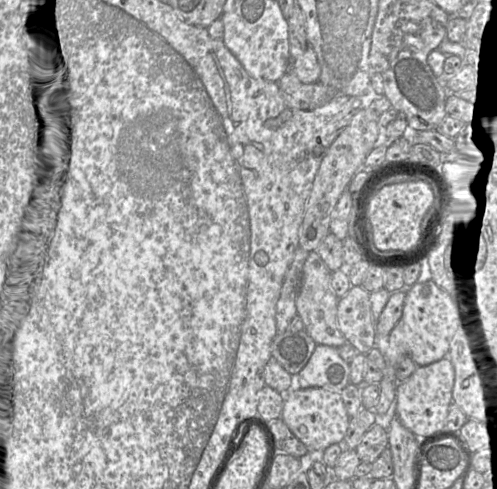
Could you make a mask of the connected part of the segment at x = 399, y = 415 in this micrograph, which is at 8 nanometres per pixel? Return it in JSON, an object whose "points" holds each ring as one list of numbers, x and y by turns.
{"points":[[447,358,417,367,412,375,398,383,395,388,394,406,397,420,416,437,426,437,443,431,452,404,454,379,454,368]]}

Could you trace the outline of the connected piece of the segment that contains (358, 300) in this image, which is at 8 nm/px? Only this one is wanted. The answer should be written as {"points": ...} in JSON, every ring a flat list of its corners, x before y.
{"points":[[353,286,337,305,337,324,345,339,361,353,368,353,376,345,376,319,373,317,370,293,361,286]]}

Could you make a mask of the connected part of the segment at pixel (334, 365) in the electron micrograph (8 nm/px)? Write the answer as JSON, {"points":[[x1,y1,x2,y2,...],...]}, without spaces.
{"points":[[317,345,304,368,292,375,289,392,310,387,340,392,350,383,349,364,335,347]]}

